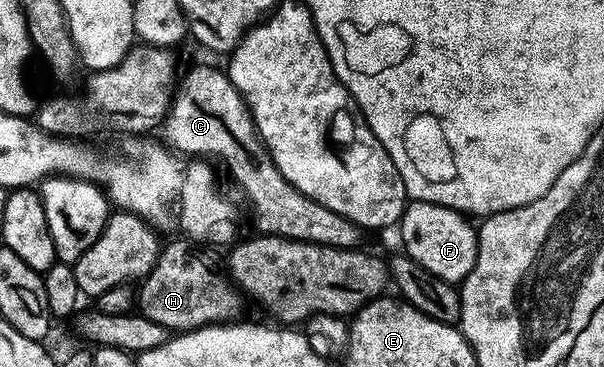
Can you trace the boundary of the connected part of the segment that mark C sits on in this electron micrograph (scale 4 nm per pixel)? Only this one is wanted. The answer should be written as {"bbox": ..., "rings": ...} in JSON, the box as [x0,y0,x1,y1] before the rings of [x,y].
{"bbox":[165,67,365,251],"rings":[[[215,67],[193,68],[187,84],[184,87],[182,84],[177,98],[171,104],[171,110],[165,116],[166,123],[166,142],[176,152],[187,157],[216,155],[223,159],[232,177],[243,186],[255,210],[255,223],[262,234],[279,235],[282,239],[296,239],[346,251],[362,244],[359,242],[365,235],[364,228],[349,221],[349,217],[341,217],[333,213],[333,209],[325,209],[325,205],[305,197],[296,187],[289,185],[285,177],[281,177],[263,140],[255,132],[255,123],[251,120],[247,102],[239,96],[239,90],[232,85],[226,70],[219,68],[218,71]]]}

